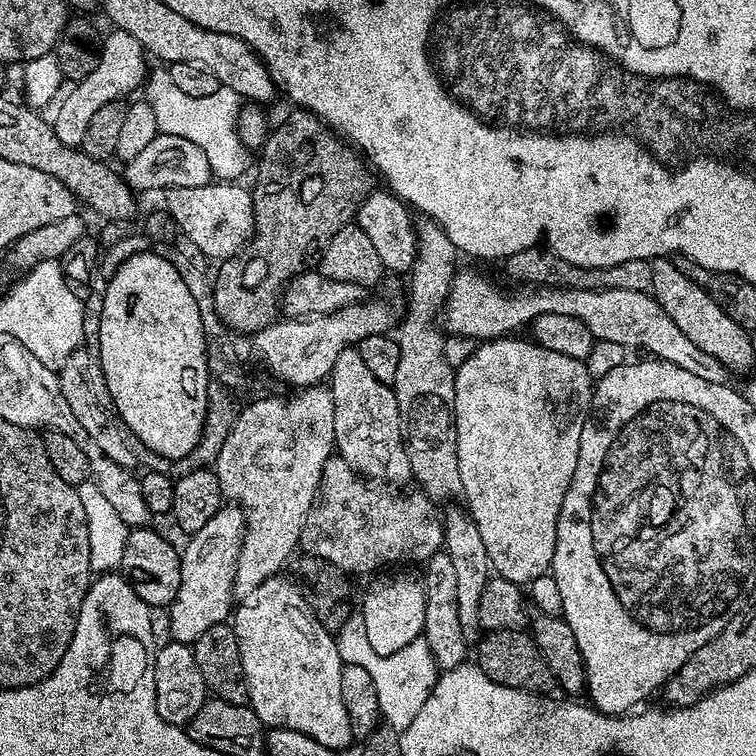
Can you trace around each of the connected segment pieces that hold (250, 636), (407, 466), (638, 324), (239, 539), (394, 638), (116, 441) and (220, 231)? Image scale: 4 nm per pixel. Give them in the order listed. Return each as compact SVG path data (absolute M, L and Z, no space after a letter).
M271 576L254 594L239 601L230 620L242 654L248 704L269 729L298 730L322 746L343 750L354 740L342 702L345 663L338 654L335 635L318 622L299 583L282 577Z
M353 346L338 354L332 367L330 387L334 398L335 451L356 473L369 481L384 486L409 483L413 479L411 464L393 385L378 382L366 362L362 362L359 347Z
M457 271L452 285L449 288L449 294L444 302L442 309L442 328L445 333L454 335L464 335L483 342L486 340L499 340L507 337L515 328L527 325L536 316L541 314L566 314L566 318L578 318L590 330L593 341L600 342L605 340L608 344L617 344L620 348L641 348L641 353L651 354L657 360L665 360L674 366L682 366L682 370L690 370L697 378L702 378L706 382L715 384L725 383L729 379L728 369L718 362L718 358L710 358L678 326L674 326L674 321L658 306L655 298L646 292L638 290L614 290L613 288L558 288L555 286L516 286L513 292L503 292L496 284L491 284L480 272Z
M222 506L202 530L191 533L187 537L188 545L180 552L180 569L182 570L182 582L178 586L178 594L172 604L167 605L168 628L172 631L171 639L177 644L189 646L196 643L210 626L225 623L229 619L234 608L234 597L232 595L232 579L238 562L240 547L244 541L244 510L235 506Z
M380 576L364 592L364 605L358 608L366 626L366 642L383 656L410 646L410 642L421 639L426 622L426 594L424 581L416 576Z
M83 354L77 355L61 366L58 375L60 392L70 405L70 411L74 413L74 418L78 418L82 430L86 430L86 434L90 434L90 438L94 438L98 450L102 450L104 456L118 462L118 466L129 470L135 469L136 452L132 449L133 441L130 439L128 429L120 420L119 414L116 413L116 407L110 398L110 390L106 386L106 378L102 374L99 355L92 354L89 360Z
M213 182L206 186L169 188L163 193L163 207L174 218L177 229L190 238L209 261L221 262L243 253L253 237L252 194L242 185L240 182Z

